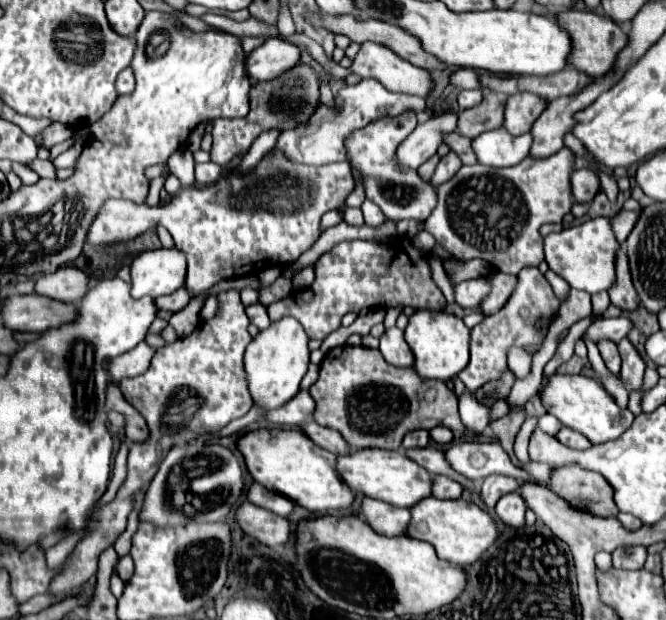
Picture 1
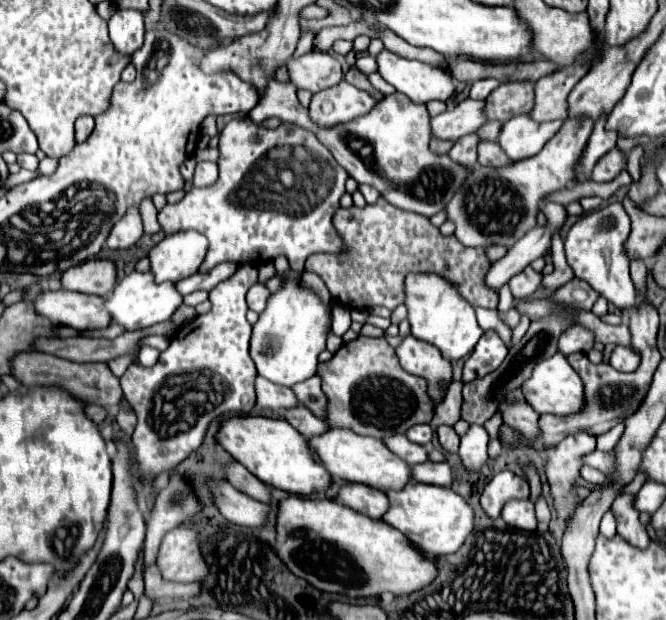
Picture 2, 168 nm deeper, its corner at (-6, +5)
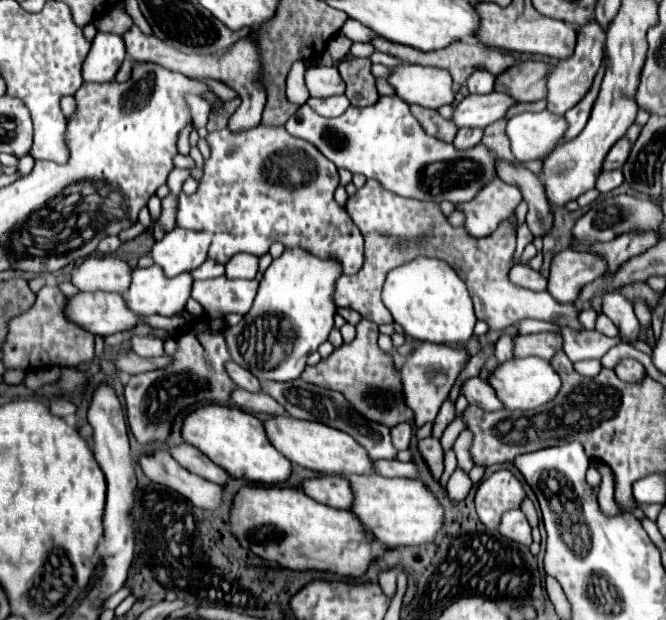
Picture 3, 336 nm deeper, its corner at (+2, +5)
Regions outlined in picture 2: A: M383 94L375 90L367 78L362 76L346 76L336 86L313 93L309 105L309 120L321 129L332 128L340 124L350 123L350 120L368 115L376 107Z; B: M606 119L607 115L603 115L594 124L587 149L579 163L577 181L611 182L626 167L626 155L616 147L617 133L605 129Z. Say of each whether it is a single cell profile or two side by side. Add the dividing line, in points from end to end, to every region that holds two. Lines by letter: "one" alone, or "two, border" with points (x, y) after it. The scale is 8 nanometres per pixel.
A: two, border (345, 79), (356, 87), (372, 92), (379, 98)
B: two, border (615, 147), (610, 149), (593, 166), (589, 173), (589, 178)

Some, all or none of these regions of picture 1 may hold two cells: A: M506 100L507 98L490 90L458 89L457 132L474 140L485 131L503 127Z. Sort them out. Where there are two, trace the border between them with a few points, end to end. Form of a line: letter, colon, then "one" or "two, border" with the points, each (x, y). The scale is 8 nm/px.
A: two, border (484, 91), (481, 99), (474, 106), (459, 111)

